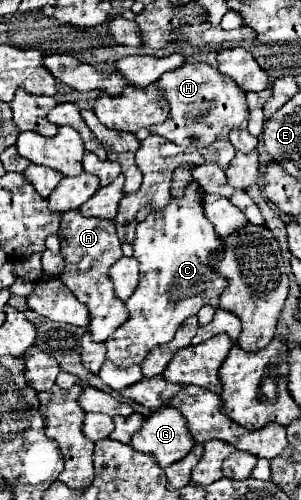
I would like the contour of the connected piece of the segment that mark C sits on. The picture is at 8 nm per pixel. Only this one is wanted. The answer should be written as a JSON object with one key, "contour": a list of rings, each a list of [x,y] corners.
{"contour":[[[192,180],[186,186],[182,198],[174,198],[174,202],[170,202],[166,208],[150,212],[146,216],[146,220],[136,226],[136,238],[132,242],[132,248],[134,248],[134,258],[140,262],[140,282],[138,282],[134,294],[126,302],[130,318],[104,342],[106,358],[110,362],[114,362],[116,366],[140,364],[154,346],[168,344],[174,338],[178,326],[186,318],[198,314],[198,310],[202,306],[210,304],[214,308],[220,308],[218,300],[220,300],[220,294],[224,292],[224,288],[228,286],[228,282],[222,274],[218,274],[212,268],[210,258],[216,256],[220,260],[224,254],[224,244],[222,244],[222,238],[216,234],[214,226],[208,222],[208,218],[204,214],[202,200],[204,200],[204,190],[200,188],[200,184],[196,180]]]}

